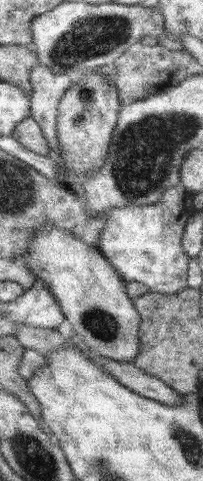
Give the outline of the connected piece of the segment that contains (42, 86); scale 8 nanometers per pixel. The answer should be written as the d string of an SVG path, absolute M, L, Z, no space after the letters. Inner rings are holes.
M44 65L30 70L30 117L40 125L49 147L60 155L58 149L58 103L73 82L73 74L54 73Z

